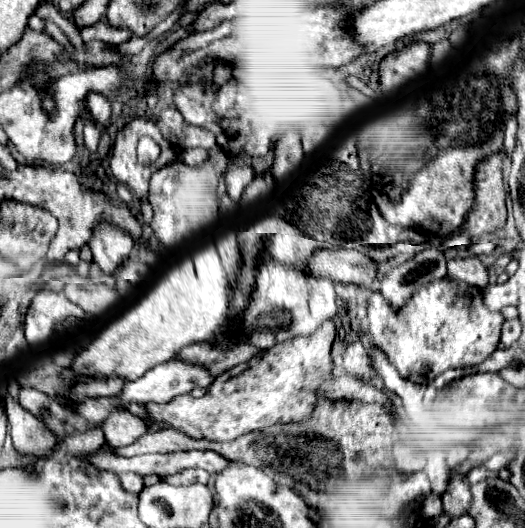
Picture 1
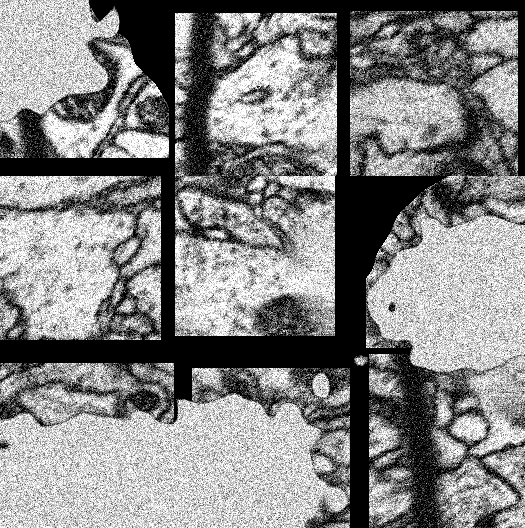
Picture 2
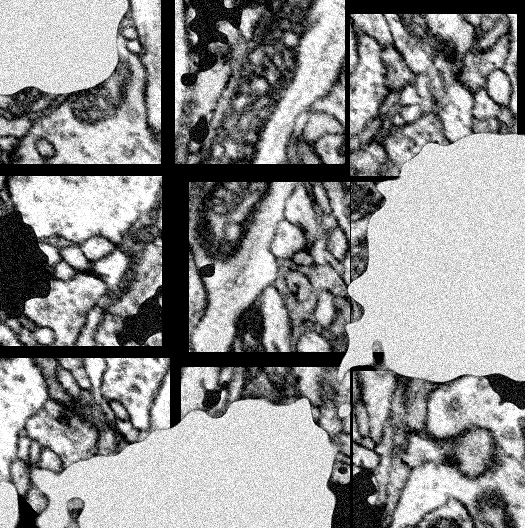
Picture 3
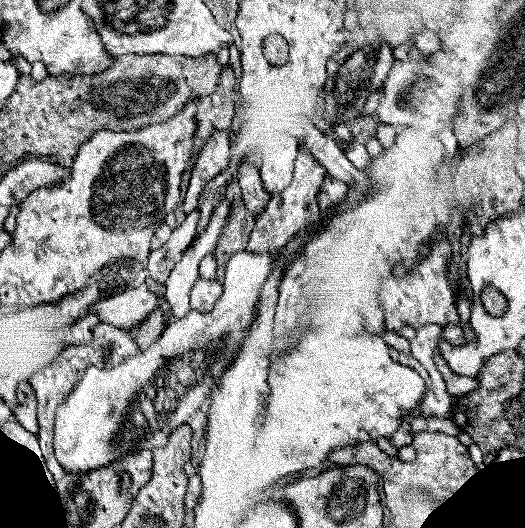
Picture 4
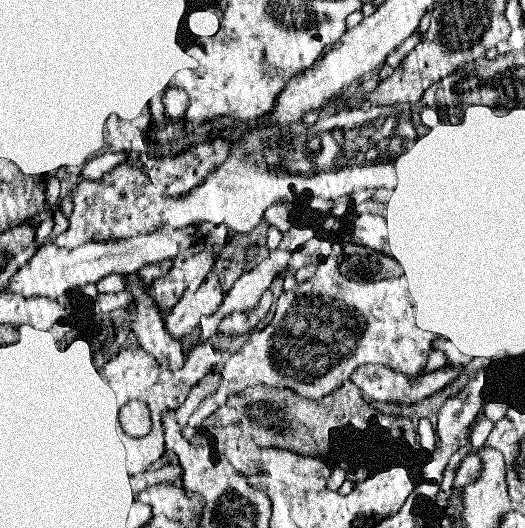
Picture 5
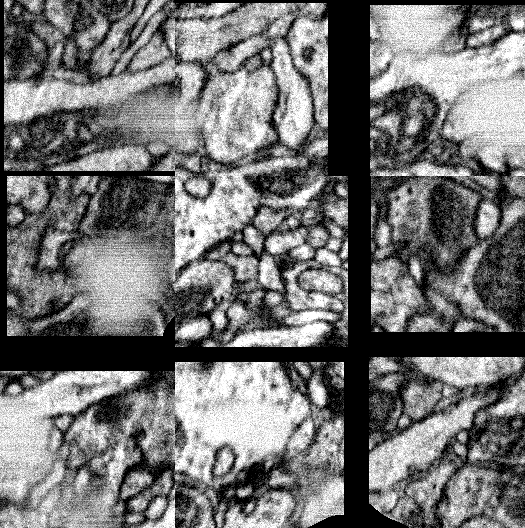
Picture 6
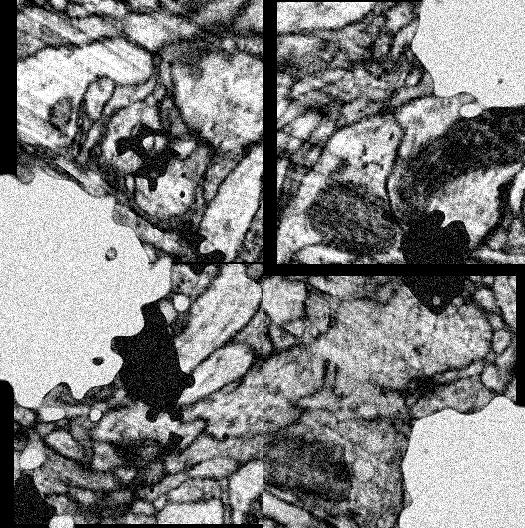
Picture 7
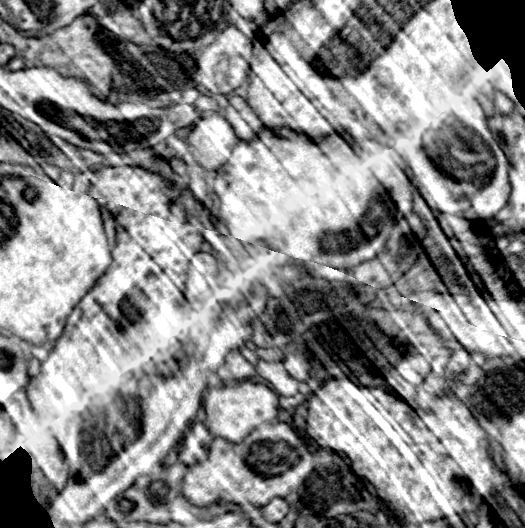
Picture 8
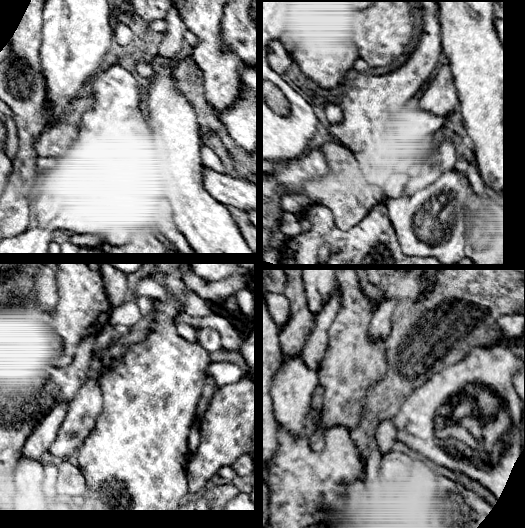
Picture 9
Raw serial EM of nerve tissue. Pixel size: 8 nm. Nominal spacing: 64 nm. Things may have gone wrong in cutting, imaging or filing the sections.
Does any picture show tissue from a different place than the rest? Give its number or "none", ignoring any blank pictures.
8

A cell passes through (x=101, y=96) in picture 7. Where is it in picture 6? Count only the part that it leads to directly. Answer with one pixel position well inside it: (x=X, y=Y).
(x=13, y=214)

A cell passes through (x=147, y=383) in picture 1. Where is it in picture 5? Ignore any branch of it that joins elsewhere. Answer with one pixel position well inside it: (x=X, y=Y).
(x=188, y=314)

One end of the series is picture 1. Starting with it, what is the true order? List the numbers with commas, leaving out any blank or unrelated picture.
1, 7, 9, 2, 4, 5, 3, 6

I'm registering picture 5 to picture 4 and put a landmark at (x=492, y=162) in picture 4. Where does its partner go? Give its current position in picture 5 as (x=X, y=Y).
(x=5, y=205)

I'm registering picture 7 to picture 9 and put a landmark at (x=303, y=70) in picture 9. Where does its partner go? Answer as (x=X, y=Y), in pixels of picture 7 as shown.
(x=100, y=124)

